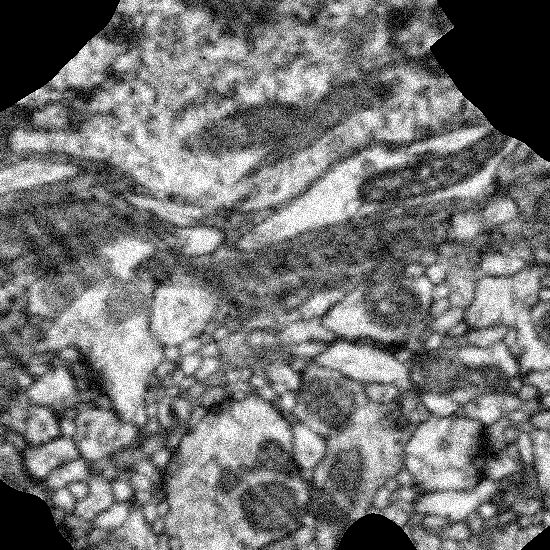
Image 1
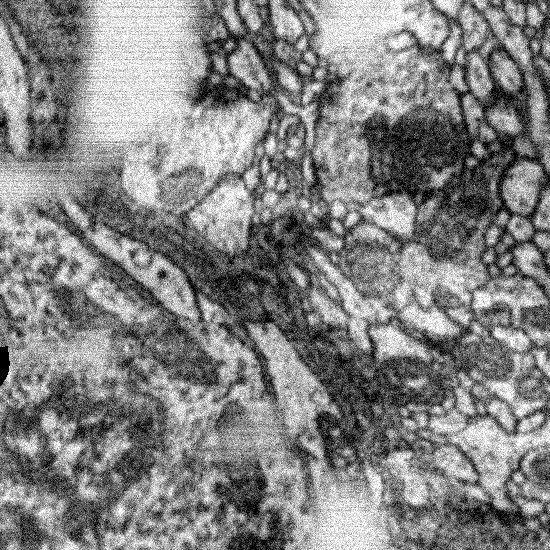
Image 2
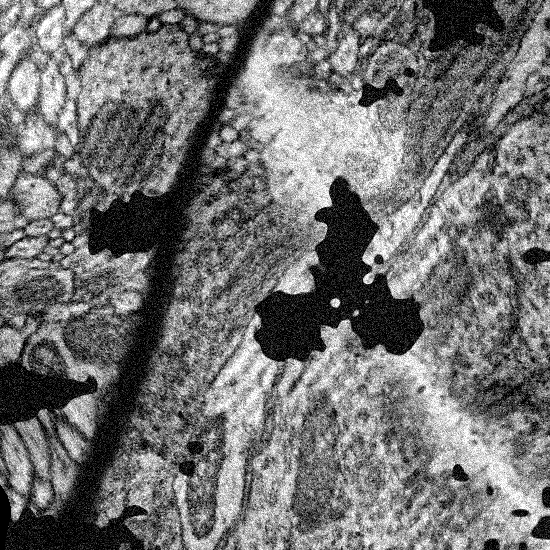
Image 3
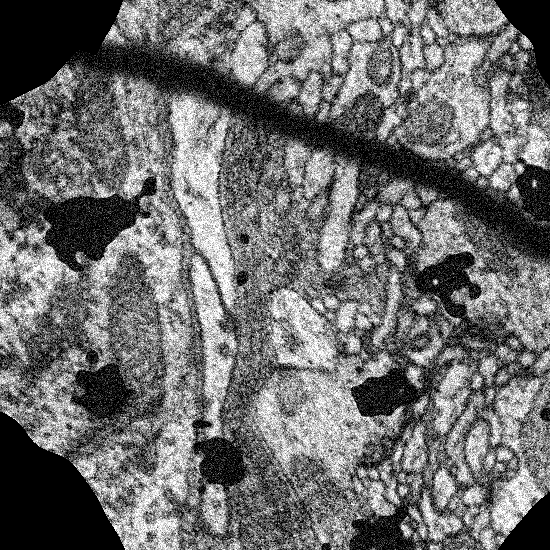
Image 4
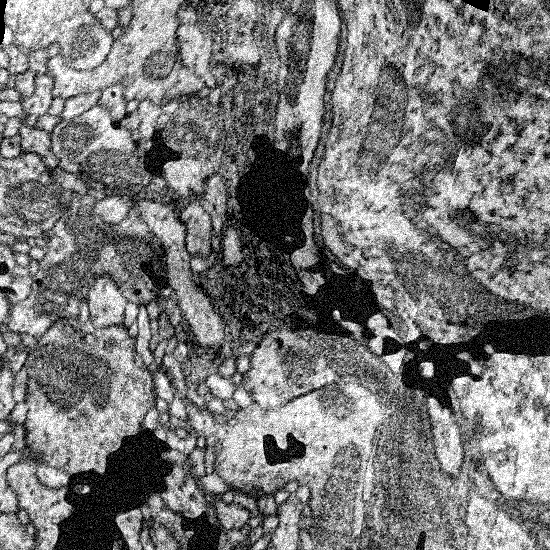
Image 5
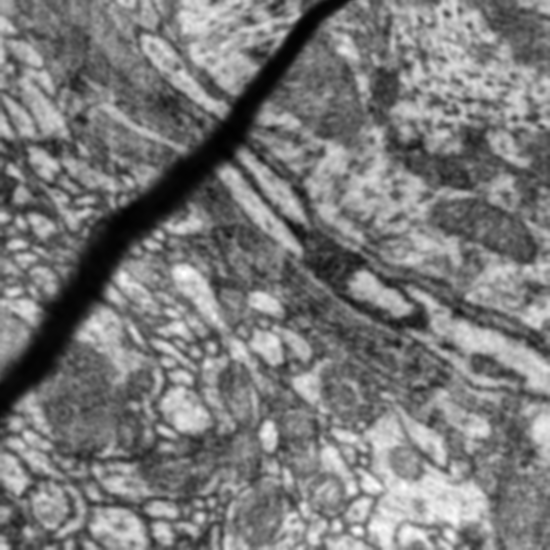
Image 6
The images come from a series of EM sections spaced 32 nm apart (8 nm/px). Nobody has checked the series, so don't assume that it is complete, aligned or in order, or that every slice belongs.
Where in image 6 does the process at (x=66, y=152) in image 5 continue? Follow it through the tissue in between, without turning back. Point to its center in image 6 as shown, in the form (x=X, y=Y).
(x=320, y=473)

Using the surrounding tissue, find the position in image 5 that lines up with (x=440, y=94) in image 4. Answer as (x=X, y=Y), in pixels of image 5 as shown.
(x=14, y=180)

